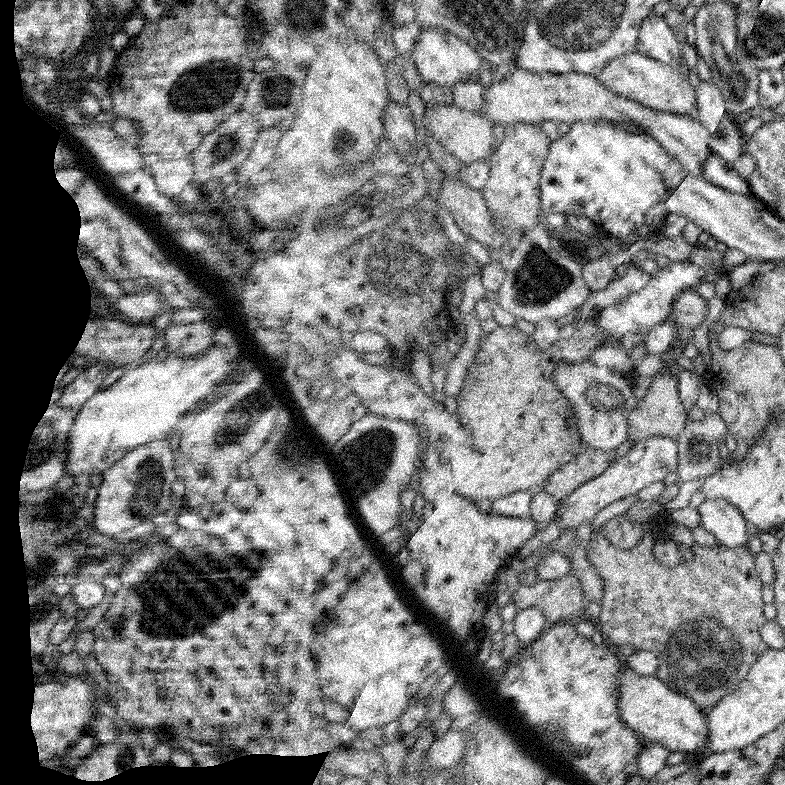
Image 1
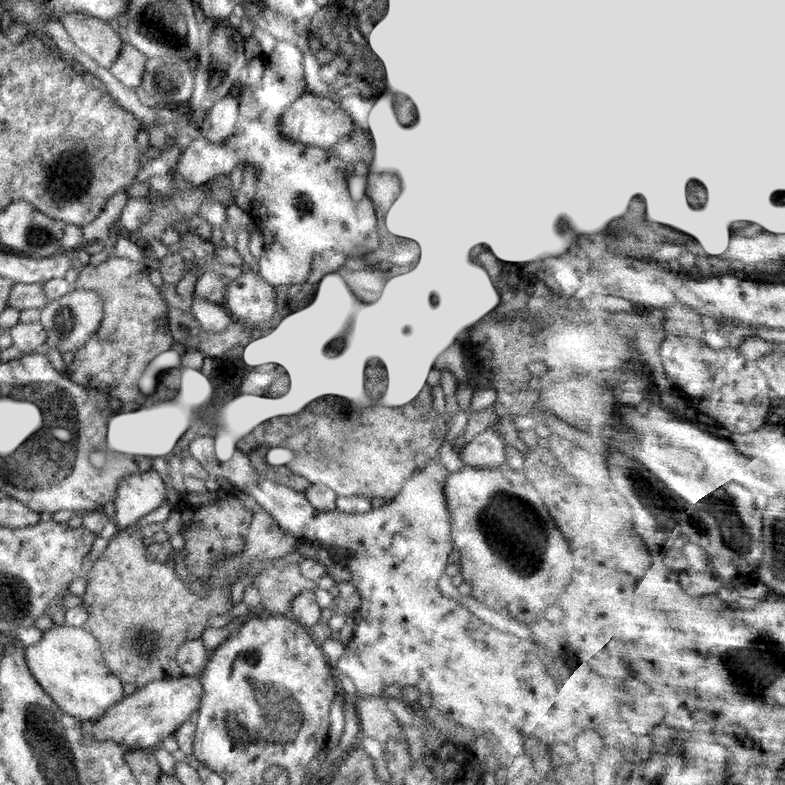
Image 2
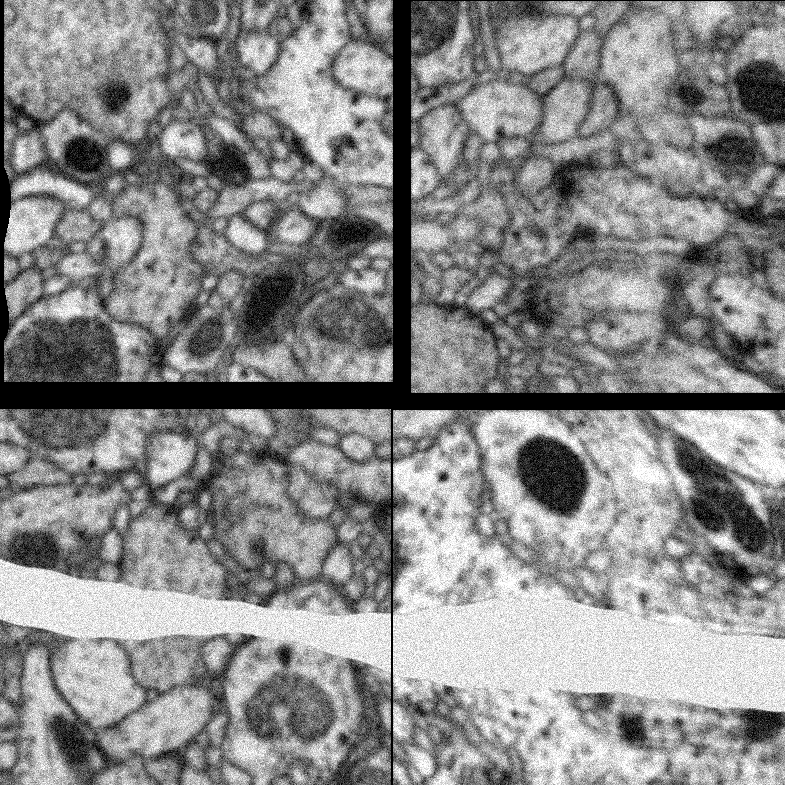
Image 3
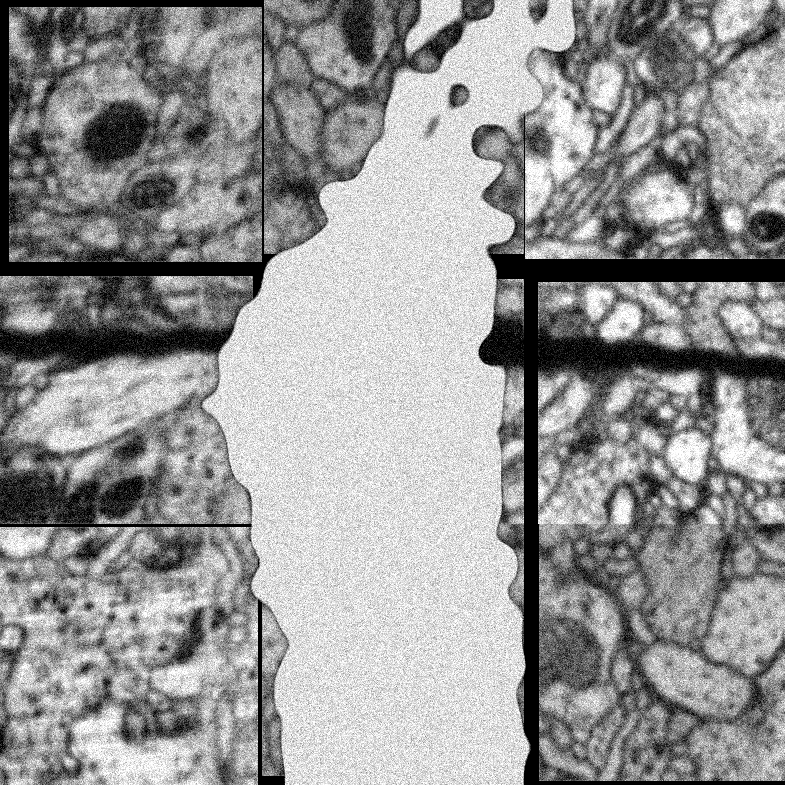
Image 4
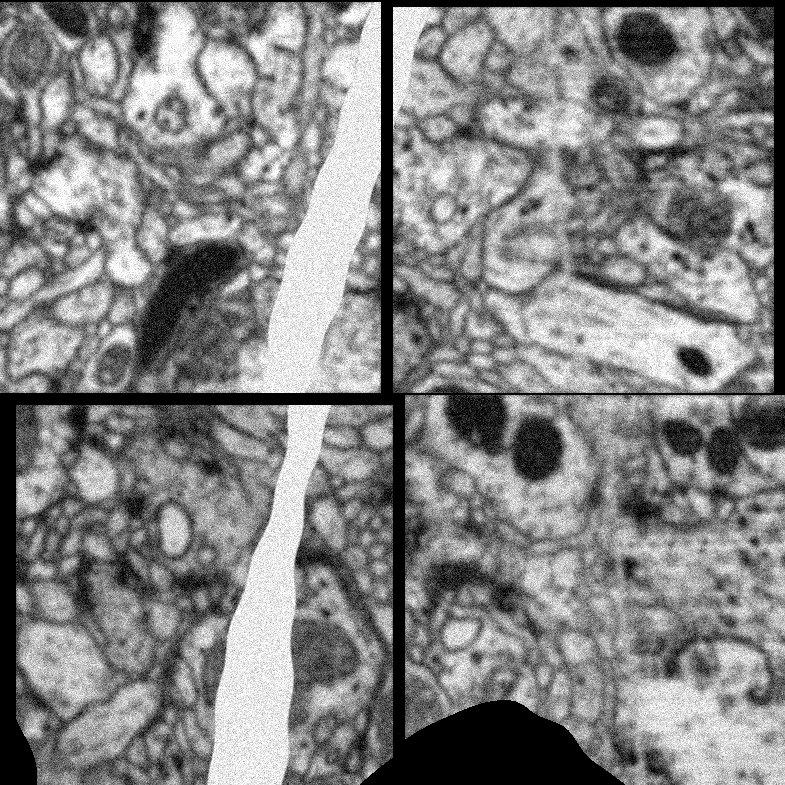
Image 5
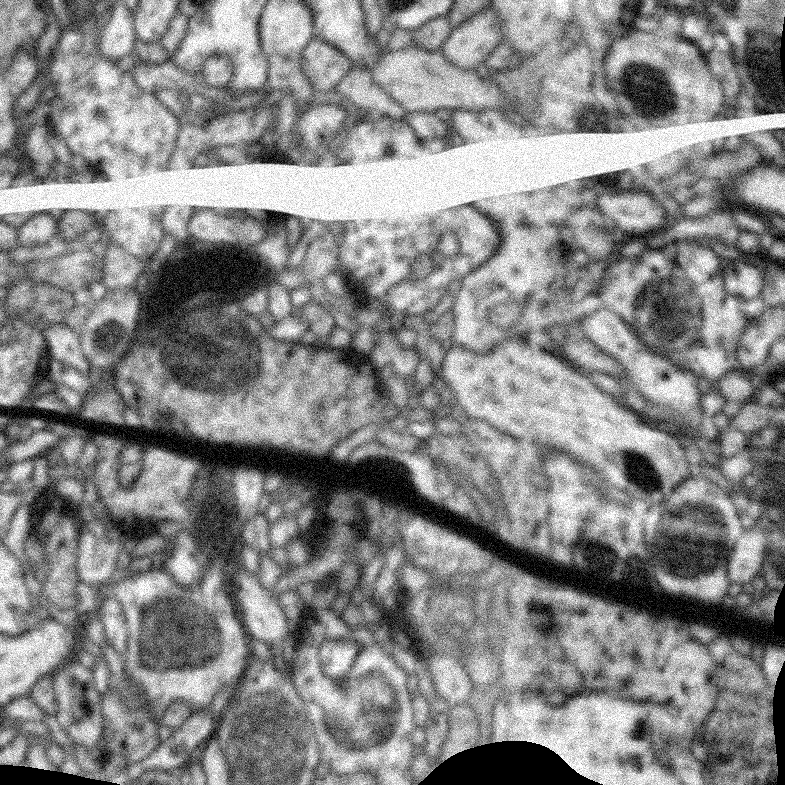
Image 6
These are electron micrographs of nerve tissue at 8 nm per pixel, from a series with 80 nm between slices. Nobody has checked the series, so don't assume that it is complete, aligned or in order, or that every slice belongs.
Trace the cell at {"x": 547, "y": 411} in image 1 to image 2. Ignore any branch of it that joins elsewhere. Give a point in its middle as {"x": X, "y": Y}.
{"x": 364, "y": 436}

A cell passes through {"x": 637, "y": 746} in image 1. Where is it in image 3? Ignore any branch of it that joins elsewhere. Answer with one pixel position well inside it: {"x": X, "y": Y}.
{"x": 291, "y": 693}

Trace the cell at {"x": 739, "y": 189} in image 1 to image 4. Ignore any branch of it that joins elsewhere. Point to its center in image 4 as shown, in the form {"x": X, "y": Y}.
{"x": 517, "y": 176}

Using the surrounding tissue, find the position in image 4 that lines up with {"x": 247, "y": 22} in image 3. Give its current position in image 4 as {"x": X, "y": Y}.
{"x": 610, "y": 66}

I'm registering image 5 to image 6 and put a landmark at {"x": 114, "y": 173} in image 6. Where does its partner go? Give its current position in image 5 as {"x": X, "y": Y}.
{"x": 99, "y": 230}

